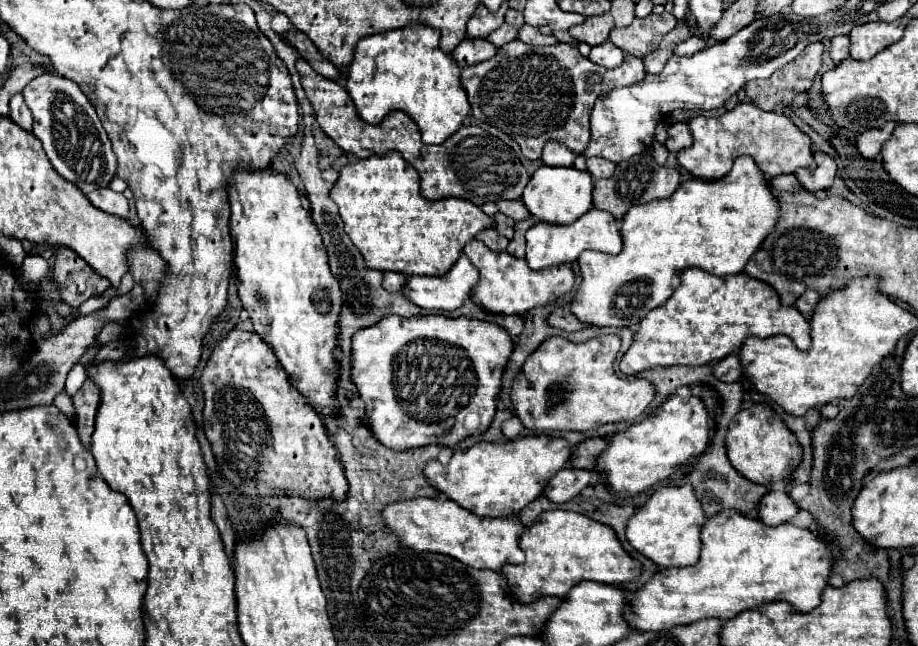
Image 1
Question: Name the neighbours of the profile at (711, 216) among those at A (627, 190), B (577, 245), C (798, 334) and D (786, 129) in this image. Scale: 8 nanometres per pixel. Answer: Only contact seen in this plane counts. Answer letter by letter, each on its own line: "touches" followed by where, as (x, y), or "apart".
A: touches (650, 201)
B: touches (603, 251)
C: touches (680, 284)
D: touches (732, 166)

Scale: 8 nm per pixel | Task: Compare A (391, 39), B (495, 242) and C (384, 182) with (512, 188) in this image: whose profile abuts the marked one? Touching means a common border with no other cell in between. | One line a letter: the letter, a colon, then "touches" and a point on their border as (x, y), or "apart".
A: touches (402, 111)
B: apart
C: touches (419, 178)

